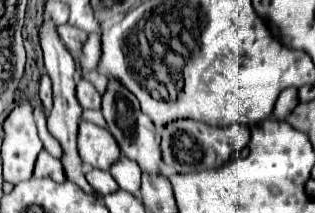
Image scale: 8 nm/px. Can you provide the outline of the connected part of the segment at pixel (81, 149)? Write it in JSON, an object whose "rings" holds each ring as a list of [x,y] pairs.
{"rings":[[[84,120],[80,122],[80,132],[78,132],[78,154],[88,168],[98,168],[98,170],[110,170],[110,166],[120,160],[114,136],[110,136],[106,128],[100,128]]]}

